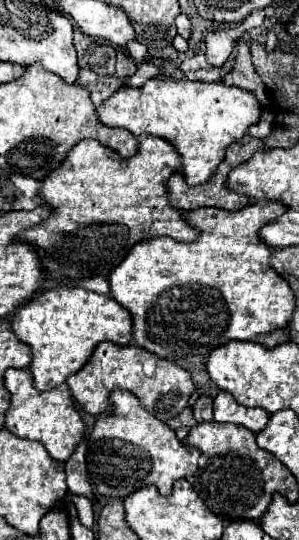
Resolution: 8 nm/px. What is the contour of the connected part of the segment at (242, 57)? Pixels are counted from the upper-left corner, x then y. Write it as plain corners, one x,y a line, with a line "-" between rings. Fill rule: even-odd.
238,38
236,40
236,48
238,48
238,54
236,54
236,64
232,66
232,70
224,76
224,84
226,86
236,86
236,88
242,88
246,92
252,92
260,106
266,106
266,88
264,84
260,82
260,76
256,74
252,62
250,62
250,48
246,44
244,38

